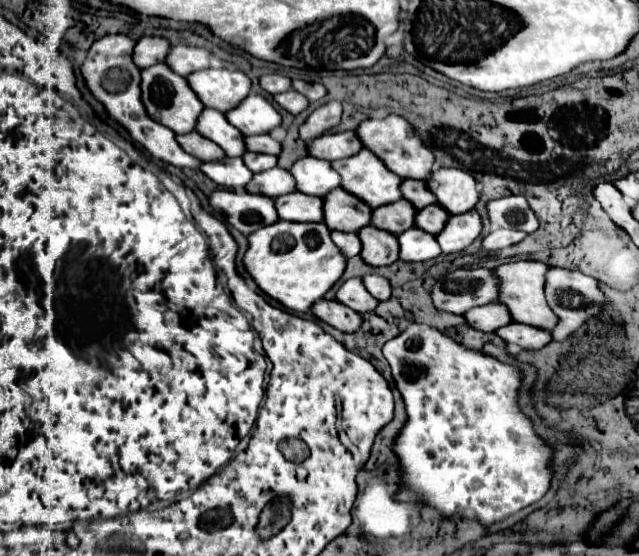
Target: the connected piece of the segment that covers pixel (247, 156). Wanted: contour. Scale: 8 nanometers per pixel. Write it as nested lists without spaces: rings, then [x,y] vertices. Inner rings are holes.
[[[245,152],[245,154],[243,154],[243,162],[245,162],[245,166],[247,166],[251,172],[263,172],[263,170],[269,170],[269,168],[277,166],[277,156]]]

